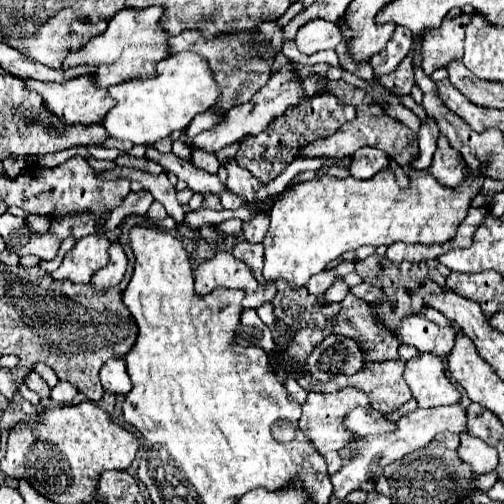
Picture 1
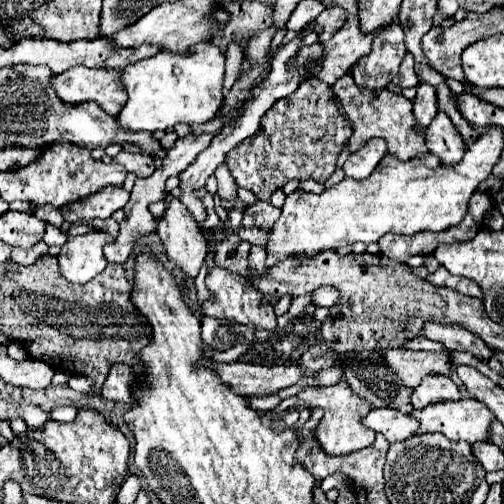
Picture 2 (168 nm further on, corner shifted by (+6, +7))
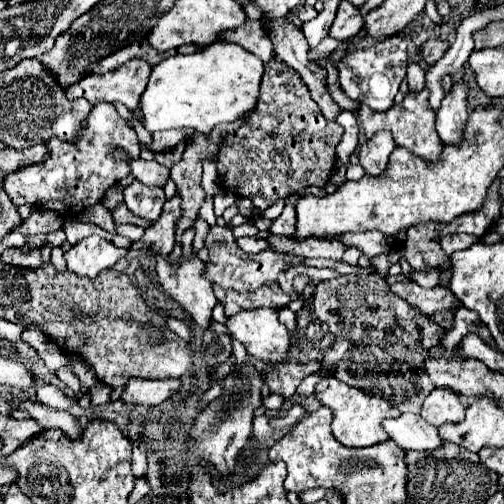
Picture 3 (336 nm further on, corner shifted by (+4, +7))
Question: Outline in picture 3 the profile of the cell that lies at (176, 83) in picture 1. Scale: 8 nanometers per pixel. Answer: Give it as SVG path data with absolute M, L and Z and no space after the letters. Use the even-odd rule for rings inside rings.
M215 42L195 54L175 54L153 66L141 96L141 122L149 132L169 128L195 128L203 134L217 124L233 122L255 108L263 62L239 44Z

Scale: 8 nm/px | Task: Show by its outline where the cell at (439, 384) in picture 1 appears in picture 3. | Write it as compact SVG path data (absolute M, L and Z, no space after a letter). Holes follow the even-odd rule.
M435 388L423 402L421 416L433 424L441 426L445 422L461 422L465 416L465 406L459 402L459 394L449 388Z

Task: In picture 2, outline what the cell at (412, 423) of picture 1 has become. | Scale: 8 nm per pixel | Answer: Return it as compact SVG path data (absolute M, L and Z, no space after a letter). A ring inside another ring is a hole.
M457 400L457 402L447 402L447 404L431 404L429 408L423 408L421 412L411 412L413 416L417 416L417 420L421 422L421 434L425 432L439 432L445 434L449 440L463 440L469 444L475 442L489 442L489 428L491 422L495 420L495 416L477 400Z

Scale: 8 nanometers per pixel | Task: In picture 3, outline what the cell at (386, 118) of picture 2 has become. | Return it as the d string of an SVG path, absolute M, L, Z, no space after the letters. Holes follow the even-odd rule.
M421 90L417 94L405 96L401 104L393 104L387 112L375 112L375 110L359 104L357 120L365 128L367 140L379 130L389 130L389 132L393 132L393 140L397 146L407 148L409 152L413 152L415 156L419 156L425 162L435 162L443 150L443 144L435 132L435 112L429 108L427 100L429 100L429 92Z

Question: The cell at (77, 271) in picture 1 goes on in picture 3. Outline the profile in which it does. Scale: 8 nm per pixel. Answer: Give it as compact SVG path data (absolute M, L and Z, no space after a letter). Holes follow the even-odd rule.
M87 236L71 250L65 252L67 270L75 272L81 278L97 278L99 272L113 268L119 258L127 254L125 248L117 248L113 242L107 242L99 236Z

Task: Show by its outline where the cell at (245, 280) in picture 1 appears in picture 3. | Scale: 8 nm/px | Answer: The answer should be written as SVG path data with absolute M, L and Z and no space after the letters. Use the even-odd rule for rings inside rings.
M243 310L229 316L225 326L251 356L263 362L281 362L289 348L289 332L277 320L277 310Z

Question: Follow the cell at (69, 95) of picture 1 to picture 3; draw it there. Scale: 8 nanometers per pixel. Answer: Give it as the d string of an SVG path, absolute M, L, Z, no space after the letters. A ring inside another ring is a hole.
M129 60L107 74L87 74L79 84L67 88L67 98L87 98L91 104L121 102L129 110L139 108L139 96L147 86L151 64L145 60Z

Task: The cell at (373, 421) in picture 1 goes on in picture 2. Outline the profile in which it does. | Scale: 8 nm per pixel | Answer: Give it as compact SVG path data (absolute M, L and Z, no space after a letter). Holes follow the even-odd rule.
M375 408L363 420L363 424L379 434L383 434L391 444L405 442L413 438L419 430L419 422L411 414L403 414L391 408Z

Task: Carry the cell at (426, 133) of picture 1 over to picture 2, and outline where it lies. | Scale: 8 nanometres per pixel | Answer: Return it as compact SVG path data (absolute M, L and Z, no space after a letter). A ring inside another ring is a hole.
M421 82L417 86L417 98L415 98L413 112L415 112L415 120L417 120L419 130L427 128L431 124L431 120L435 118L435 114L437 114L437 90L431 84Z

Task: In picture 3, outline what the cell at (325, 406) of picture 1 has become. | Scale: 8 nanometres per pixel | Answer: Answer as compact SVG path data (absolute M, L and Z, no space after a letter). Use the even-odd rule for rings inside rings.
M329 376L329 378L323 378L317 386L315 386L315 398L323 404L323 406L329 406L333 410L333 436L335 440L339 440L343 446L349 446L349 448L365 448L365 446L373 446L373 444L379 444L379 442L385 442L389 436L387 432L383 430L381 426L381 420L385 418L395 418L399 416L399 410L393 408L389 402L377 398L377 396L371 396L363 390L357 390L357 388L351 388L347 384L343 384L341 380Z

